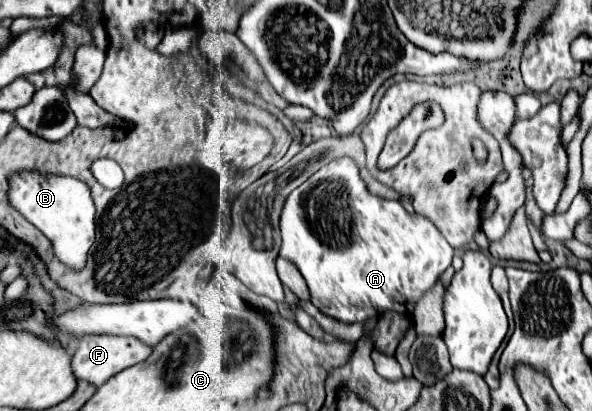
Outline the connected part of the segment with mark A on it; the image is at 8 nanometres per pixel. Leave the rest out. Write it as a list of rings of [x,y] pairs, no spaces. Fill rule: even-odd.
[[[338,157],[324,165],[288,195],[280,217],[280,229],[280,255],[300,269],[308,283],[312,303],[322,313],[344,323],[366,321],[384,311],[412,315],[416,301],[434,287],[440,275],[452,265],[454,255],[448,241],[426,217],[408,215],[398,201],[370,195],[350,157]]]

